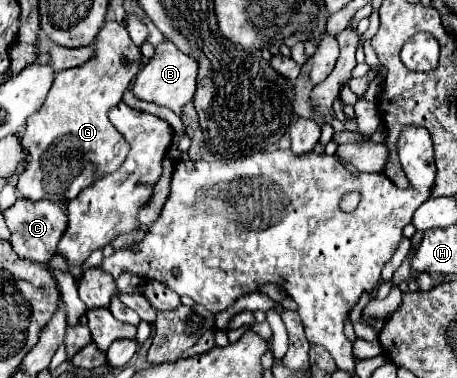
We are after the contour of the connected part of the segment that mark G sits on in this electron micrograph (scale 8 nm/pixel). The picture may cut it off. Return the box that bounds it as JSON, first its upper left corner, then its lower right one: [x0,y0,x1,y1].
[16,20,142,204]

